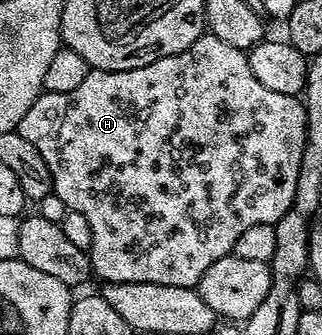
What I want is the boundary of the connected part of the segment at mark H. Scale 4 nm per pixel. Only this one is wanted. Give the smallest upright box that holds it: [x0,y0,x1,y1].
[16,31,306,289]

